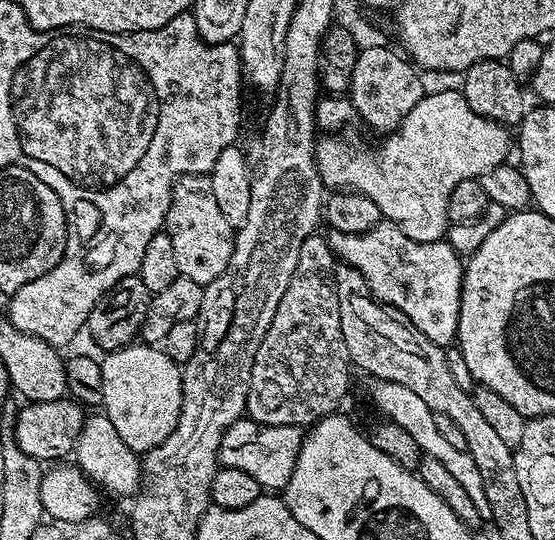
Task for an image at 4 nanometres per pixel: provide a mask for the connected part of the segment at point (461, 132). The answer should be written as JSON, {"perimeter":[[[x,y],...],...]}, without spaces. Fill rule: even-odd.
{"perimeter":[[[458,88],[443,89],[440,93],[428,92],[405,115],[399,128],[386,134],[376,153],[363,149],[359,141],[350,141],[347,135],[323,135],[315,143],[315,163],[324,186],[331,191],[350,191],[363,193],[383,212],[386,220],[392,221],[409,239],[421,243],[433,243],[444,240],[449,228],[447,204],[453,187],[465,179],[478,179],[485,171],[504,164],[508,160],[507,152],[512,152],[513,137],[508,126],[498,125],[495,121],[485,119],[474,113]]]}

